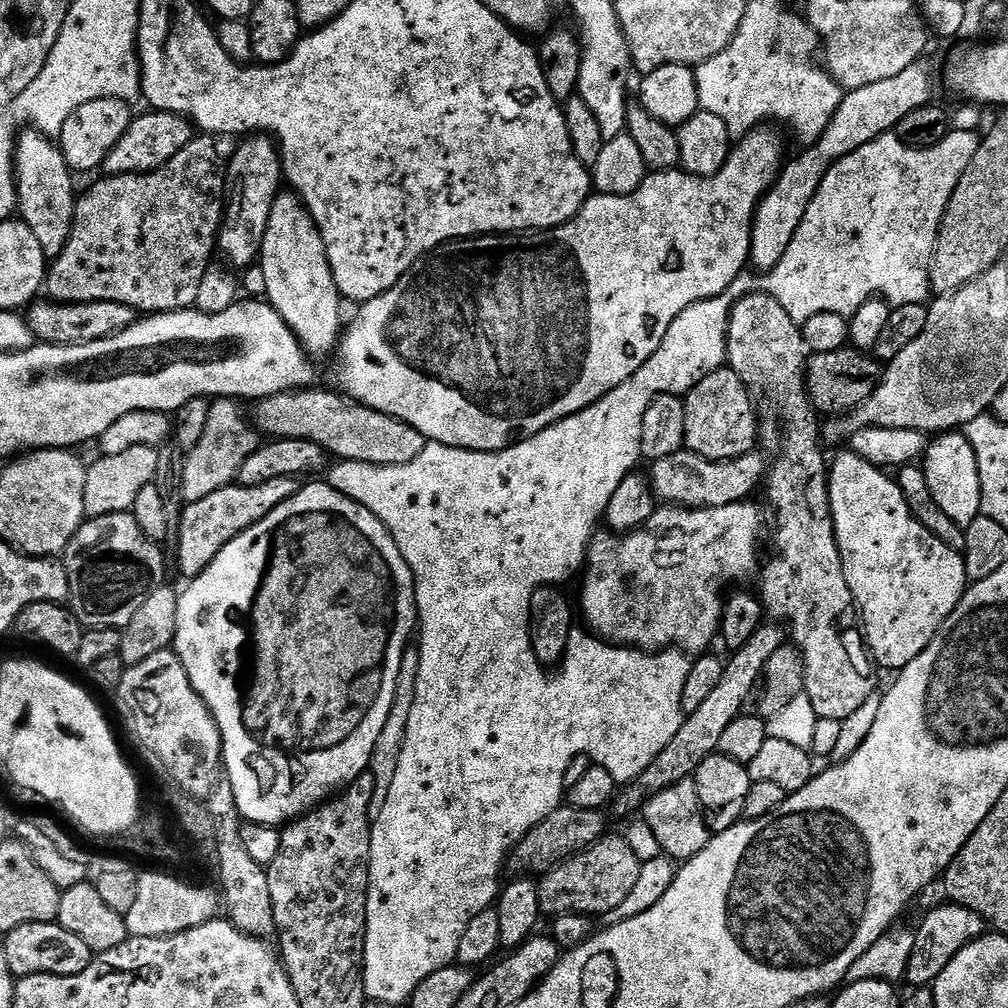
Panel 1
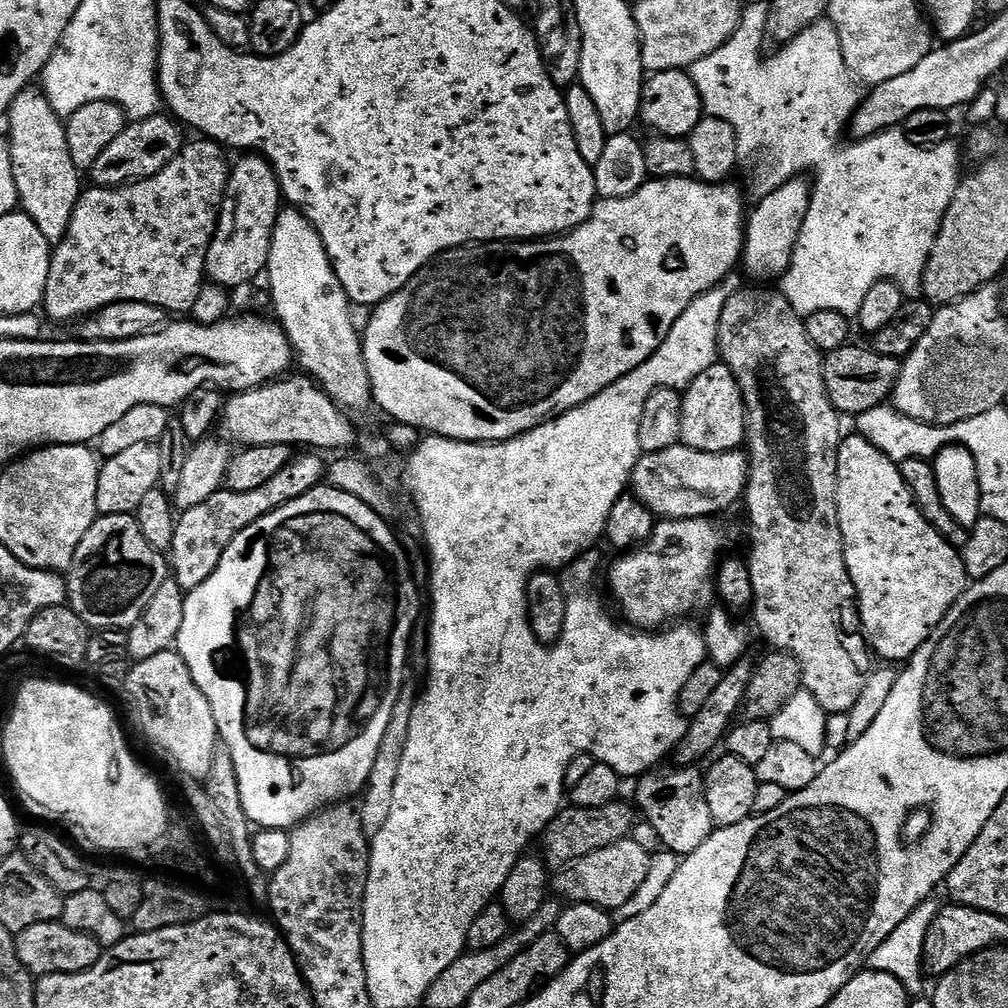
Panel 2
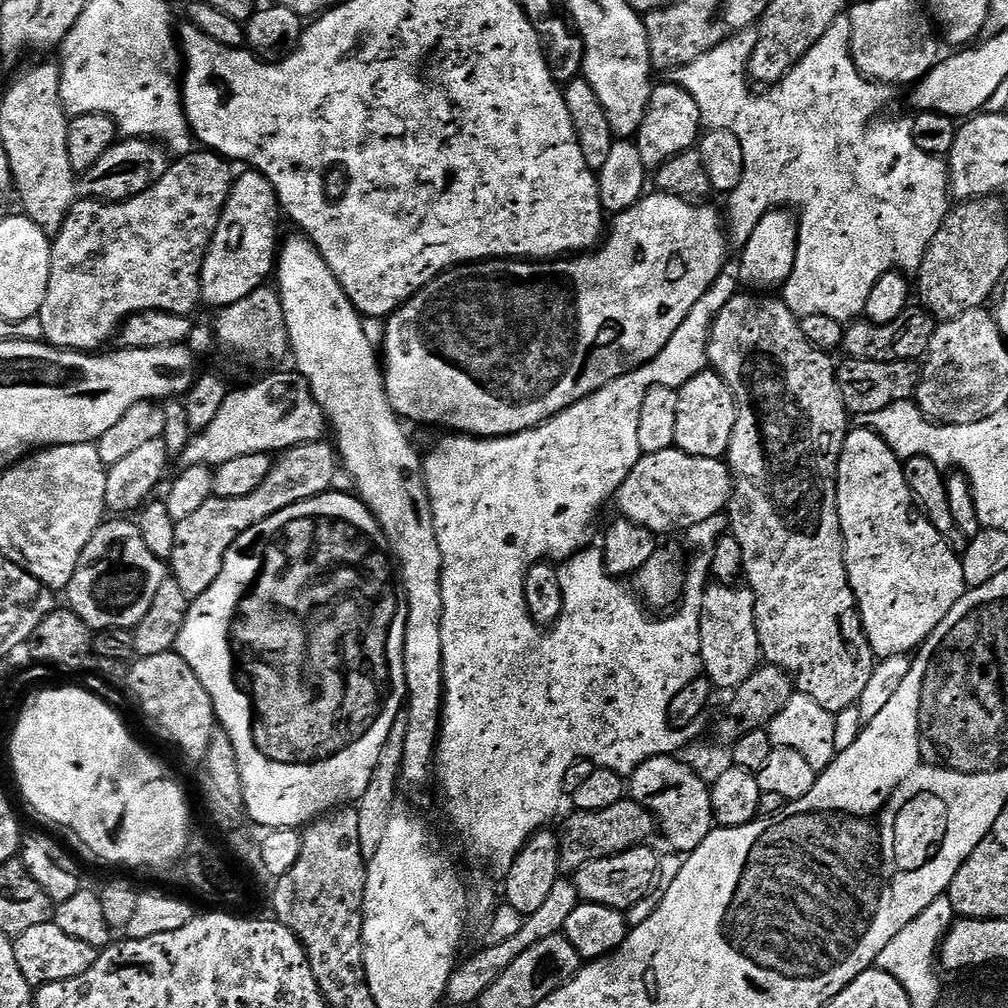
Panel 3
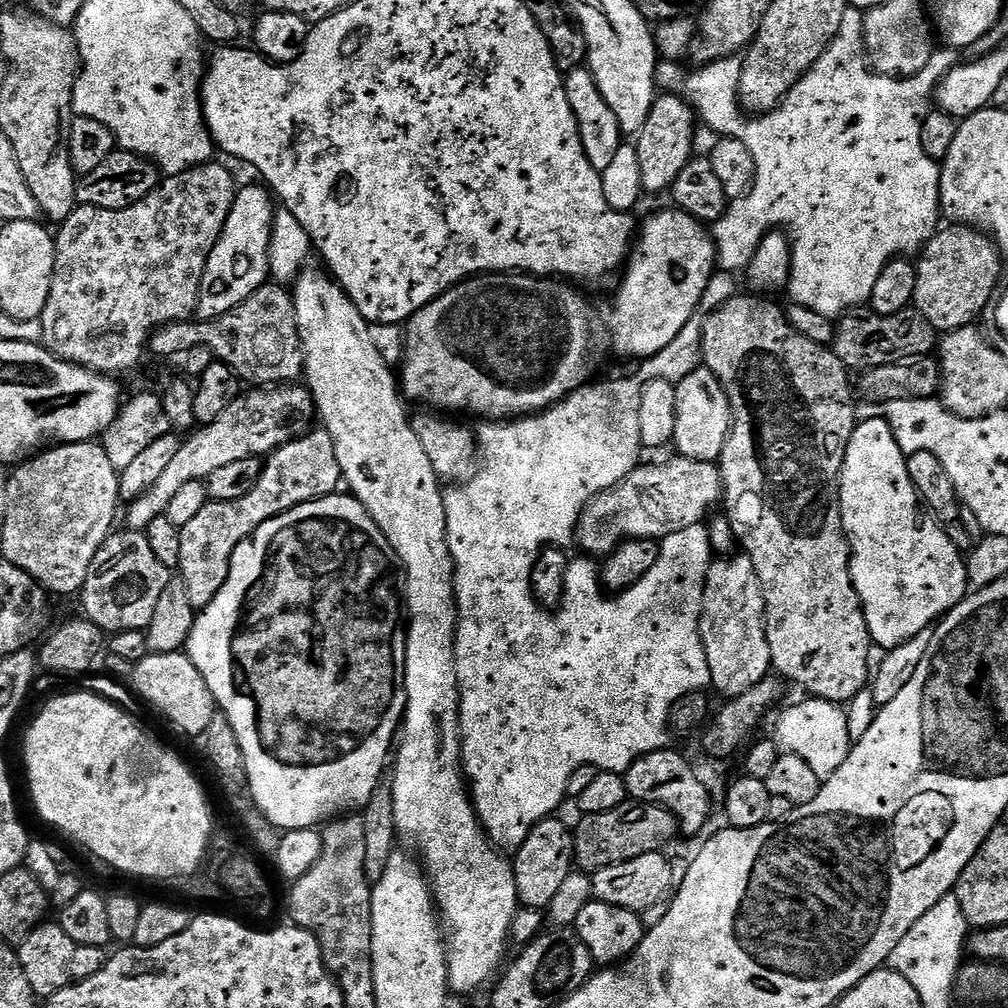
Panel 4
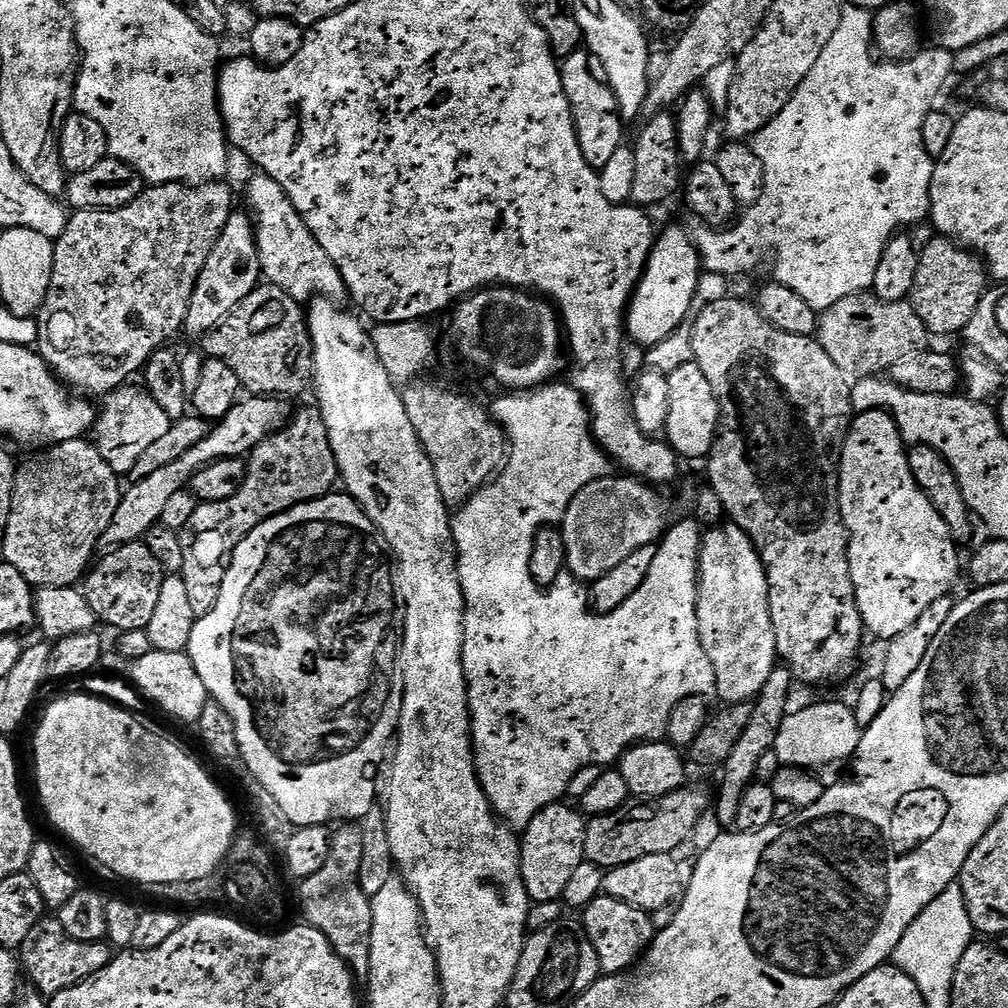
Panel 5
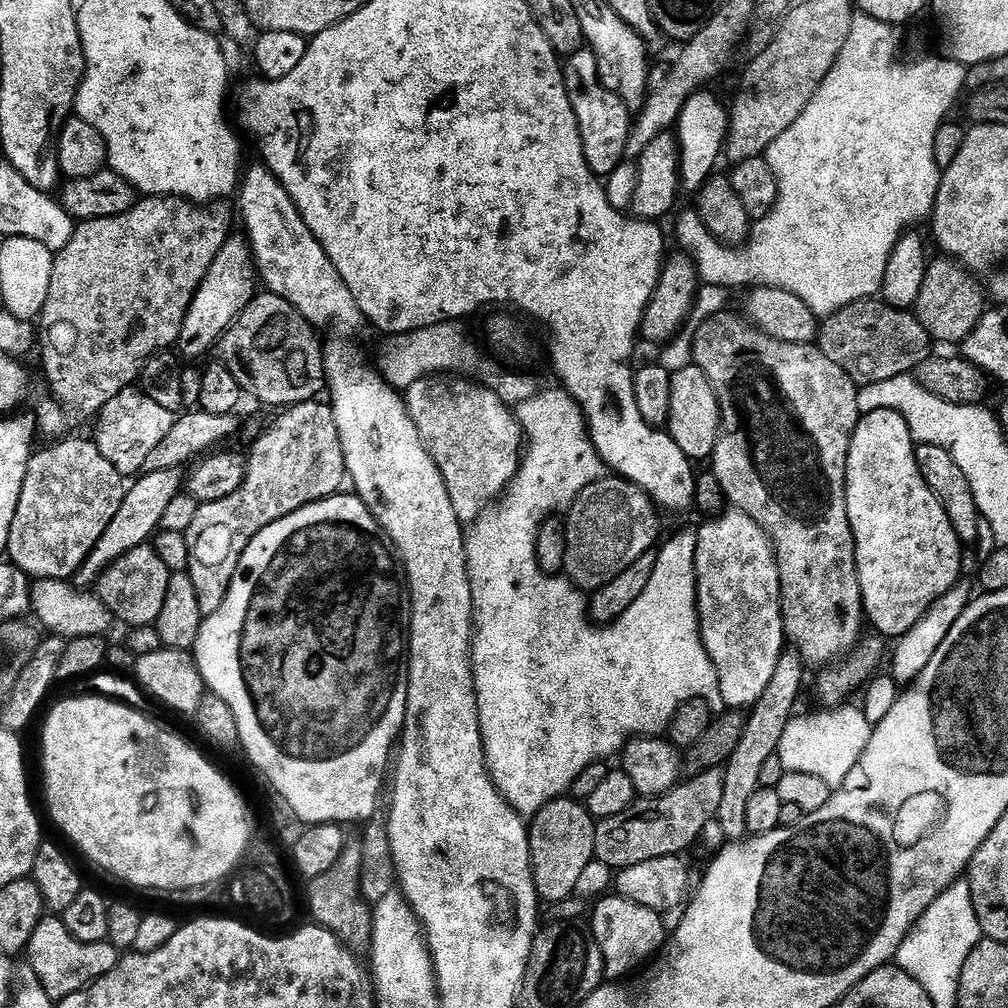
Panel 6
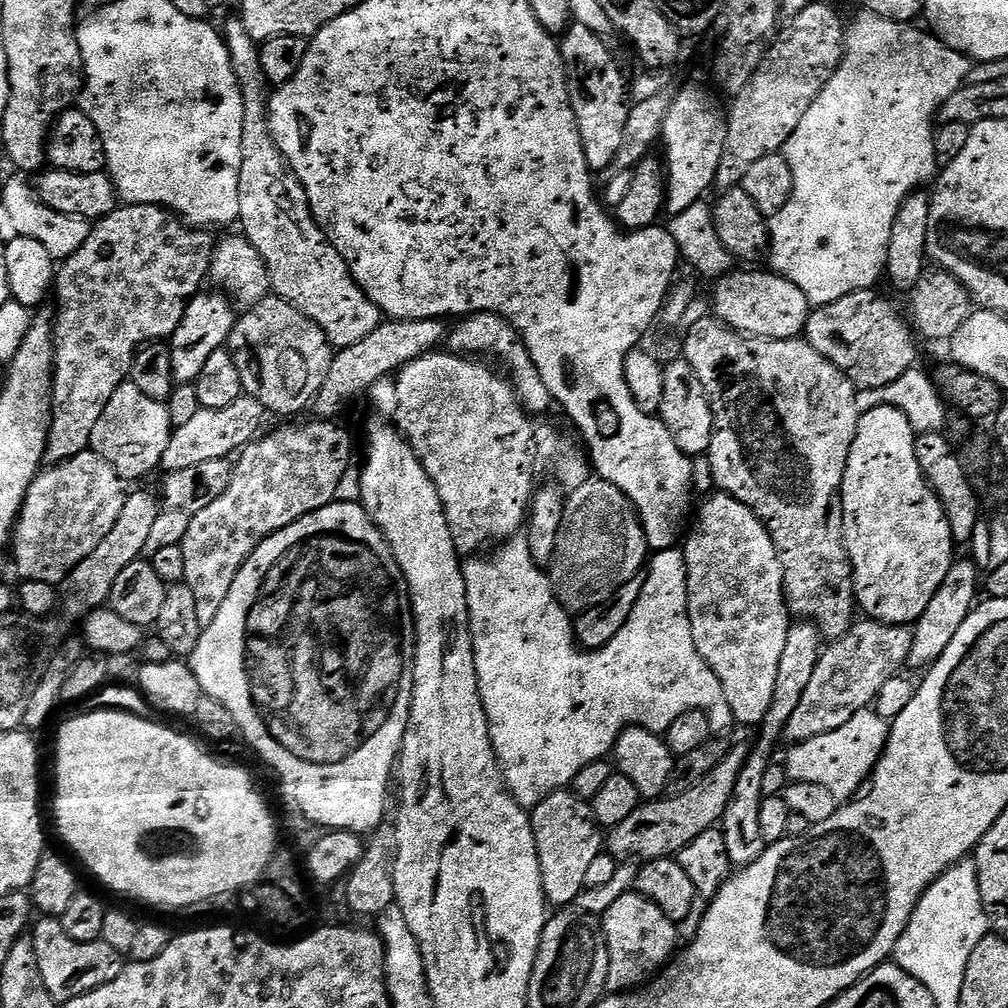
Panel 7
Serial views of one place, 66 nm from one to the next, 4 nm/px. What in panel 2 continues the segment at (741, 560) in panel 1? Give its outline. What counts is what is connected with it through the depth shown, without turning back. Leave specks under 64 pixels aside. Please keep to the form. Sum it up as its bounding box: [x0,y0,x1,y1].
[607,518,728,634]

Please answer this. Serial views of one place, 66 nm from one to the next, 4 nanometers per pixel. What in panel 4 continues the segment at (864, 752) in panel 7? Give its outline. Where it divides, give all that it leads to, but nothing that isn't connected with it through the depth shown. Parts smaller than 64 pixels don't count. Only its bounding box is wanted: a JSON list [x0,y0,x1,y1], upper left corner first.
[774,698,854,781]

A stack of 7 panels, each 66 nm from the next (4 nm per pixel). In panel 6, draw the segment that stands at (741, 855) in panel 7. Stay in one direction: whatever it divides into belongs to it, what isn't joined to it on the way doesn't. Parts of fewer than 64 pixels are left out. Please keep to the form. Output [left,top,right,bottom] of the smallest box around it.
[715,647,806,842]

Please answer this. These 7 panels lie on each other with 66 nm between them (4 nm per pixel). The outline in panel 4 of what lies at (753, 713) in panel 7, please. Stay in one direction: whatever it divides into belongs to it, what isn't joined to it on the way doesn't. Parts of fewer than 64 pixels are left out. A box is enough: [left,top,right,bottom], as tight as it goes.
[700,554,772,698]

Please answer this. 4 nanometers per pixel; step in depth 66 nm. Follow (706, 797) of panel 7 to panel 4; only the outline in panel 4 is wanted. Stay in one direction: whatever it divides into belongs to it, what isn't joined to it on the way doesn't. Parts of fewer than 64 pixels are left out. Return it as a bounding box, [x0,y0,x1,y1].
[572,802,678,874]

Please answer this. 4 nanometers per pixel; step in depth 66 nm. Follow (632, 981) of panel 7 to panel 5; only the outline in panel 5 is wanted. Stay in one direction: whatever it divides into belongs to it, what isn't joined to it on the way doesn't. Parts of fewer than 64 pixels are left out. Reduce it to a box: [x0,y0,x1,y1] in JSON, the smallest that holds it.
[582,895,658,976]

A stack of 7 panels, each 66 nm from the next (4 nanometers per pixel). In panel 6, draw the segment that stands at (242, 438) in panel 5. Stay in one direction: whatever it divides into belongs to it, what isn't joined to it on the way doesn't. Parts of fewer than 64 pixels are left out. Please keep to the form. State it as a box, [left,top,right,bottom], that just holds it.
[74,469,182,589]

